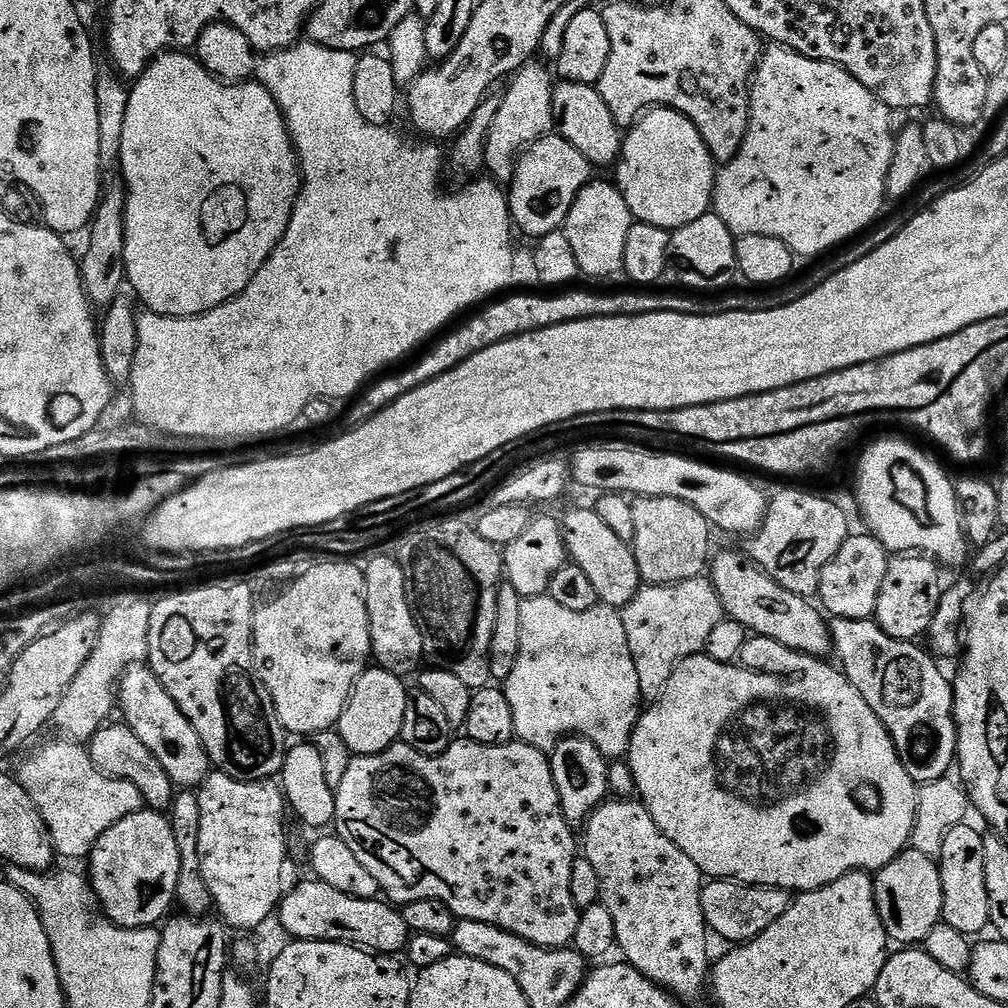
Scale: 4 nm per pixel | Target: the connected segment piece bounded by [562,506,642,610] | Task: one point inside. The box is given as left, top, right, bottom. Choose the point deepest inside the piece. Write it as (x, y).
(610, 564)

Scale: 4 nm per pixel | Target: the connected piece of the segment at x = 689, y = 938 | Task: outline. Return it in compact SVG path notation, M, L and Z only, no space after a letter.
M609 798L604 803L599 804L590 814L587 824L582 829L582 835L584 835L584 840L582 836L582 856L583 859L590 862L590 866L594 866L594 870L598 873L600 903L604 904L606 910L610 910L611 916L614 917L616 948L624 955L621 957L631 968L641 972L650 982L654 982L666 992L671 992L677 1000L687 1002L687 1000L698 999L703 992L706 992L706 985L710 980L710 960L708 964L710 933L702 914L702 898L700 897L702 873L698 870L698 866L694 866L694 862L690 862L690 858L686 858L686 854L682 854L682 850L678 850L678 846L674 846L674 842L670 842L670 838L666 838L666 834L662 834L662 830L658 830L658 822L654 822L654 818L650 818L650 810L646 810L646 806L636 798L631 800Z

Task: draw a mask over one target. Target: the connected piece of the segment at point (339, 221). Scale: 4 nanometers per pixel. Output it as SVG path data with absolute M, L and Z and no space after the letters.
M297 42L291 48L270 52L257 59L255 79L263 88L270 90L278 102L284 120L288 123L288 133L292 135L296 156L300 159L300 197L292 211L290 226L286 226L286 234L282 234L282 242L278 242L262 270L254 274L250 286L246 286L242 294L230 298L222 306L214 306L214 310L200 316L160 316L157 312L149 311L137 315L137 354L134 356L130 389L132 408L140 415L136 415L139 423L148 425L157 433L185 436L188 440L252 440L255 436L272 436L291 424L295 425L302 410L306 410L306 402L339 402L347 396L355 397L373 377L387 369L384 368L387 364L402 359L407 352L415 353L415 348L427 336L435 337L441 329L457 319L455 316L459 312L467 313L507 289L504 287L511 282L512 271L516 268L516 252L512 249L514 225L505 189L491 178L476 178L465 183L468 185L461 192L443 192L440 179L446 175L446 152L436 145L439 143L428 138L403 140L398 133L391 132L391 127L374 126L366 122L362 114L358 114L358 106L354 102L356 61L357 57L353 53L330 50L311 42Z

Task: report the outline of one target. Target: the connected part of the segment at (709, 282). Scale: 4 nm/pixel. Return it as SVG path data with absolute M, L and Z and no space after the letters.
M714 214L698 218L686 226L675 229L670 235L668 254L671 267L676 268L680 280L688 290L724 290L732 279L737 279L736 241L731 230Z

